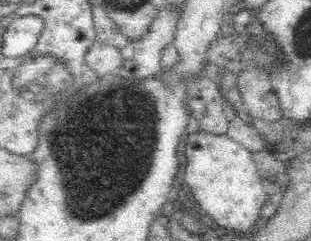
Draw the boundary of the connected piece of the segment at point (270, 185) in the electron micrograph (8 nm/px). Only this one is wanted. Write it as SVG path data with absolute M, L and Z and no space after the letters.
M270 150L250 152L249 156L268 194L280 194L287 190L290 184L287 169L274 160Z

